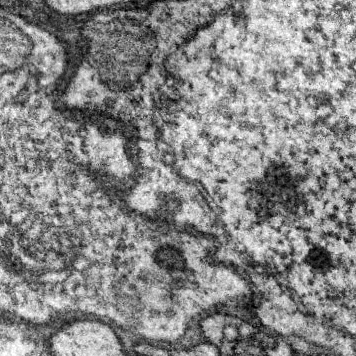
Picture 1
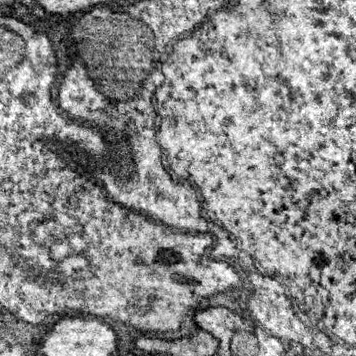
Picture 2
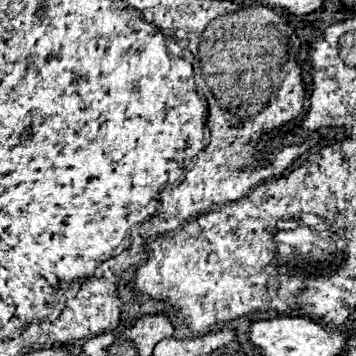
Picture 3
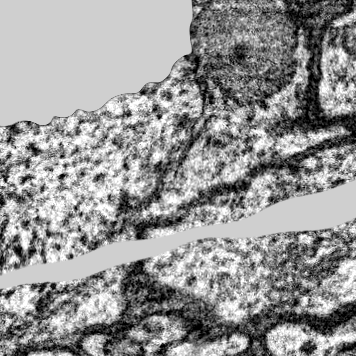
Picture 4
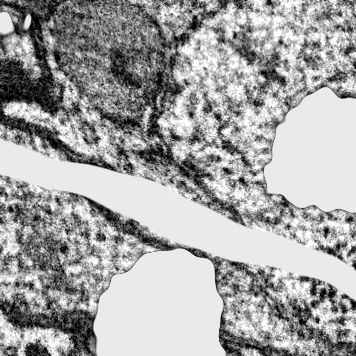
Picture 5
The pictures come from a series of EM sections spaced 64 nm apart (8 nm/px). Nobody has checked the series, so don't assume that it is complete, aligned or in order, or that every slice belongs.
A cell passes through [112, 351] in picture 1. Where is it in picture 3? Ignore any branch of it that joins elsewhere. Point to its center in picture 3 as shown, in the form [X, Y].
[292, 342]

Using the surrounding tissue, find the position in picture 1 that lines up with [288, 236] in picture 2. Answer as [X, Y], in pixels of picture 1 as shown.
[287, 237]

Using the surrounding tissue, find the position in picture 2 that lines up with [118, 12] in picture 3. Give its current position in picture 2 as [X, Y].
[232, 13]

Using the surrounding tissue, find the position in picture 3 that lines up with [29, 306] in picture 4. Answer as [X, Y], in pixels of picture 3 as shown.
[34, 304]

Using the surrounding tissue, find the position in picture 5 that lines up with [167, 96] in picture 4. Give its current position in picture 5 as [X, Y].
[189, 112]

